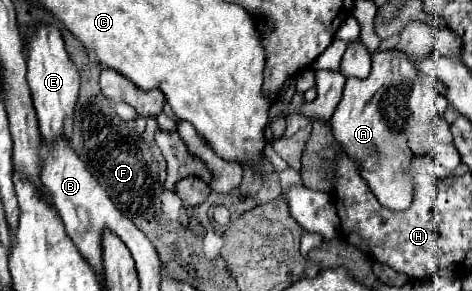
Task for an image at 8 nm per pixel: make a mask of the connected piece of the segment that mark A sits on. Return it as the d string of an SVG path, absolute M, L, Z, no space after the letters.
M386 50L386 52L374 52L372 54L372 72L368 78L346 78L342 98L330 118L332 134L336 142L360 162L360 174L368 182L372 194L378 198L378 202L390 210L404 210L412 202L412 182L406 178L406 168L414 154L408 148L408 134L414 130L418 122L418 104L422 100L422 84L418 78L418 70L414 62L408 60L408 56L400 50Z

